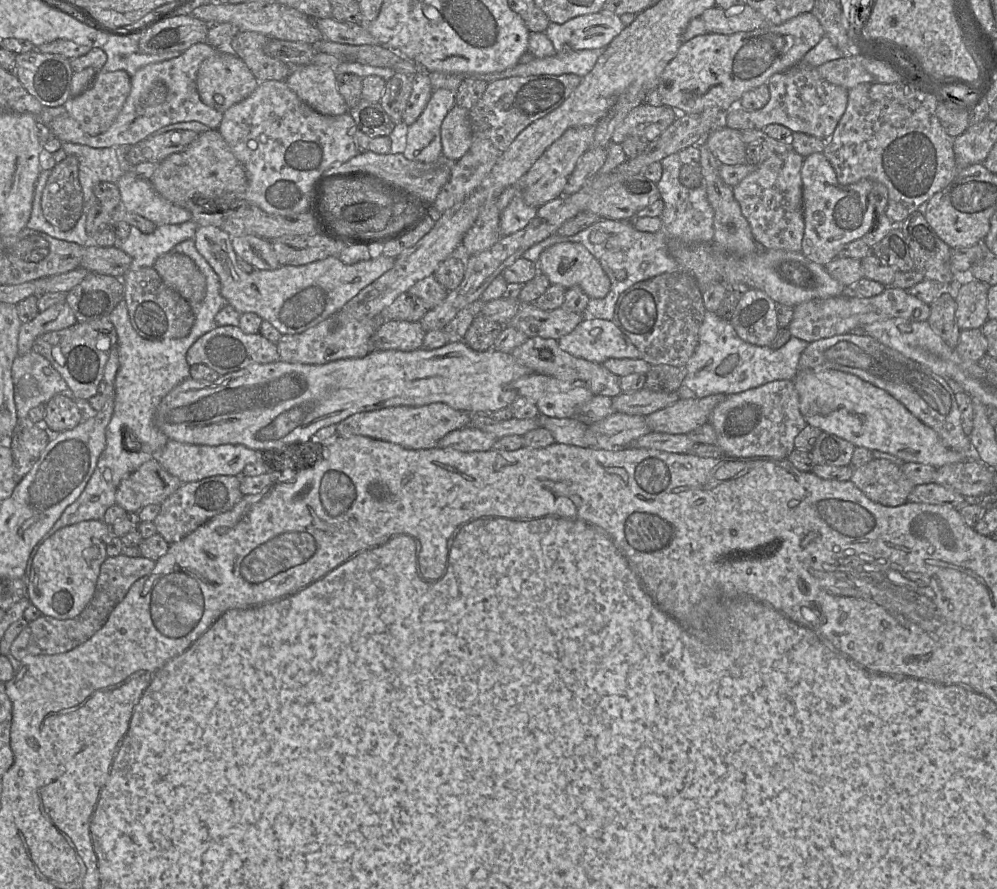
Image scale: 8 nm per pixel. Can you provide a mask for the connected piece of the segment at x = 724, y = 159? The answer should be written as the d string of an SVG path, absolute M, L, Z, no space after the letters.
M721 126L711 131L702 142L722 164L734 166L746 163L747 145L739 130Z

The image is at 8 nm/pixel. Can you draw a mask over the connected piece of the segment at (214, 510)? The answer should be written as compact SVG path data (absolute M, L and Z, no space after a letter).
M217 475L182 483L161 503L160 512L153 523L157 533L172 544L180 541L216 515L231 510L242 497L239 476Z

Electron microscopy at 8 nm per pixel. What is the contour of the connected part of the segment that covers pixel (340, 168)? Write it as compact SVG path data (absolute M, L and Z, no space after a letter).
M367 150L346 162L343 162L339 165L333 165L324 173L324 176L331 173L337 173L337 175L346 175L357 172L372 172L388 181L408 189L426 202L432 204L442 187L448 182L451 169L455 162L456 161L440 155L438 159L432 163L422 163L418 161L407 160L402 153L377 154Z

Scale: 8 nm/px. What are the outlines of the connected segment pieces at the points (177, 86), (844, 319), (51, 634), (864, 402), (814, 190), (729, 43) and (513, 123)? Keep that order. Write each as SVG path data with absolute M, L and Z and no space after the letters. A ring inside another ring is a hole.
M205 41L198 42L190 46L187 50L182 52L178 57L165 60L162 62L156 62L148 64L140 68L132 77L131 77L131 91L127 97L118 117L111 125L111 127L104 133L99 135L90 135L82 130L79 123L68 113L67 106L63 108L65 111L59 116L53 119L50 123L49 128L51 129L54 137L58 138L60 141L71 142L74 144L88 145L93 148L109 148L109 147L118 147L120 145L136 145L139 142L145 140L147 137L153 135L160 128L185 121L197 121L208 127L208 129L217 129L220 125L220 122L223 117L223 113L205 105L197 92L196 77L198 69L201 63L215 55L217 49L206 43ZM155 83L163 83L167 87L167 95L165 100L160 104L154 103L154 95L152 94L152 86Z
M886 287L879 295L870 298L858 298L845 293L837 297L813 299L793 307L793 317L787 327L791 336L808 343L836 335L854 333L862 335L862 328L868 324L891 318L903 318L909 321L927 321L930 306L906 290Z
M123 554L108 556L100 567L94 596L78 616L64 620L40 616L29 622L14 639L10 653L20 661L25 656L59 654L81 645L103 627L110 613L123 600L132 584L149 574L154 567L155 561L143 556L129 557Z
M799 371L794 378L800 412L808 425L843 438L856 447L892 454L903 462L940 468L967 460L968 457L946 447L936 432L912 415L885 390L856 375L839 371Z
M822 152L804 158L801 177L805 225L801 252L809 260L825 266L845 245L872 229L876 217L887 208L888 190L884 184L869 179L850 185L839 184L835 170Z
M812 12L802 13L780 25L768 22L767 25L753 31L730 35L706 33L696 36L682 43L675 57L667 64L652 100L672 107L680 114L697 114L710 107L718 107L723 112L728 112L734 106L739 105L745 92L768 84L772 75L799 63L824 36L824 28Z
M575 74L532 75L488 83L480 100L468 111L473 137L490 140L500 153L504 153L526 127L557 109L582 78Z

